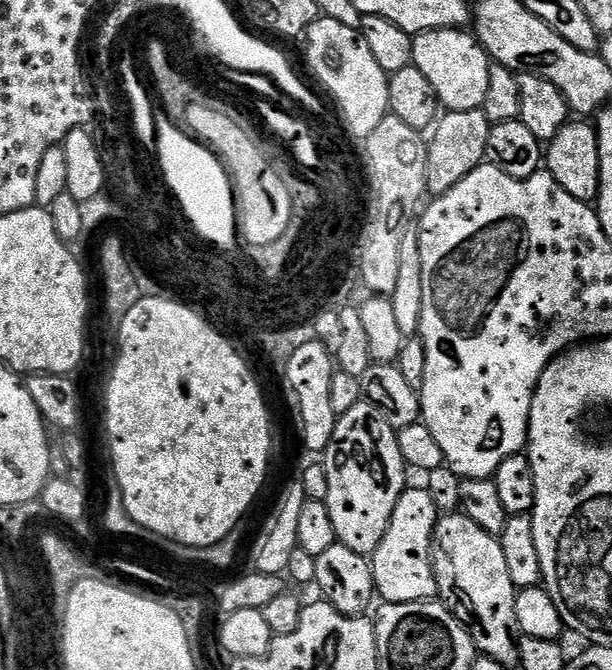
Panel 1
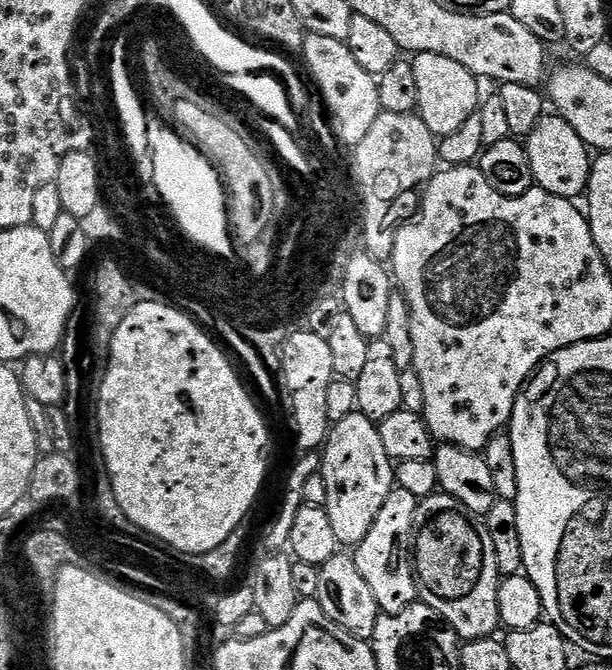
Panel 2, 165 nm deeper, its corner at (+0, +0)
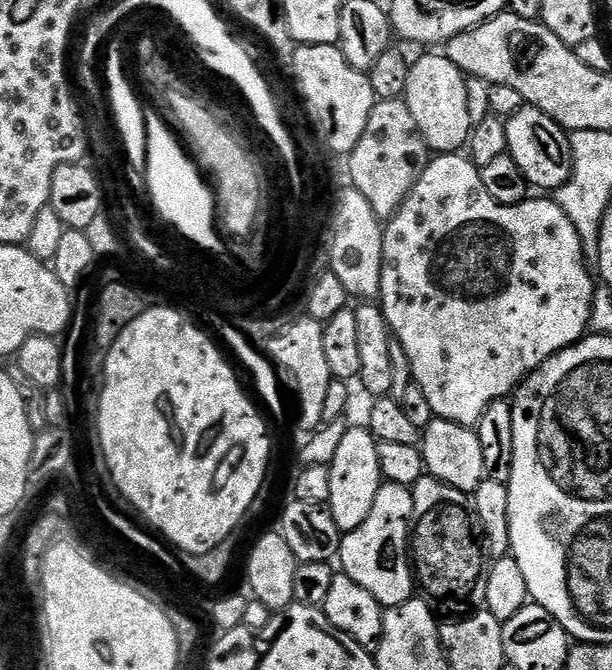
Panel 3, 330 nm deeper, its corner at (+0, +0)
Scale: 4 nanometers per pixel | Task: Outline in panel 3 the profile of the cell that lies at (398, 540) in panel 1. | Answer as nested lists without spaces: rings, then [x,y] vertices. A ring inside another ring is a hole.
[[[381,483],[378,494],[374,494],[374,506],[370,506],[370,514],[366,514],[366,522],[358,526],[353,532],[343,533],[338,564],[341,564],[343,575],[354,578],[362,590],[370,590],[374,598],[385,609],[398,606],[402,602],[413,599],[414,569],[410,563],[410,525],[413,523],[414,498],[411,488],[401,484]]]

